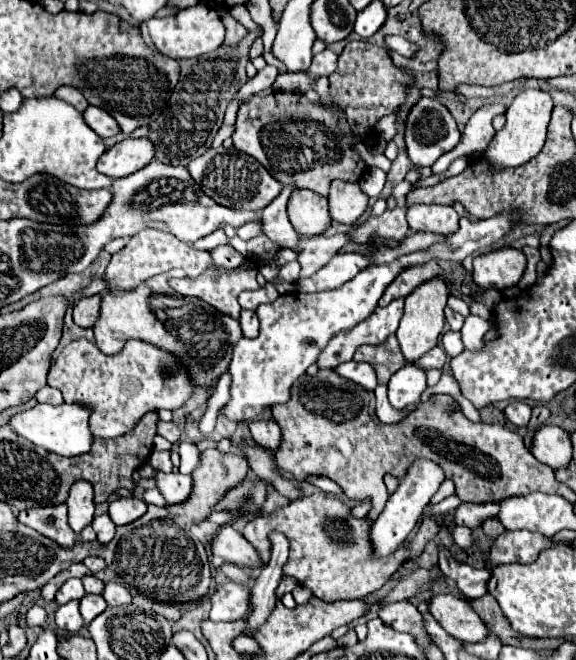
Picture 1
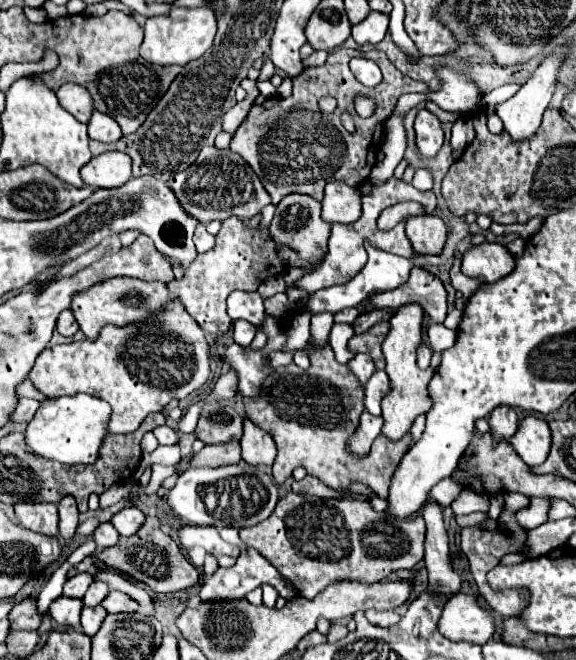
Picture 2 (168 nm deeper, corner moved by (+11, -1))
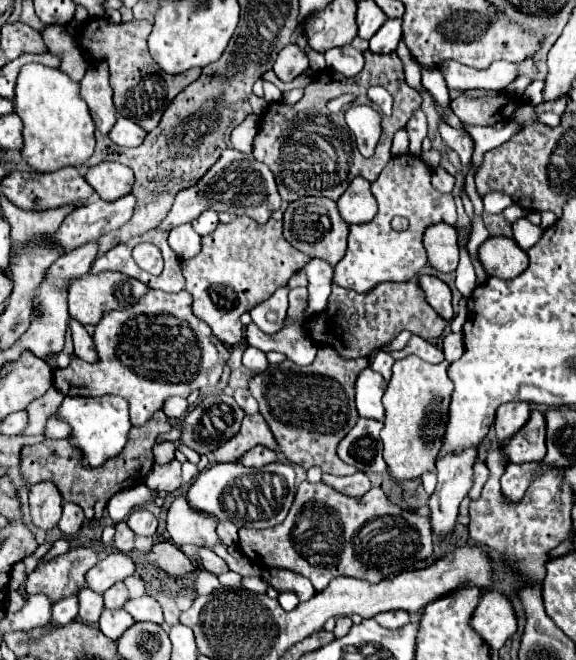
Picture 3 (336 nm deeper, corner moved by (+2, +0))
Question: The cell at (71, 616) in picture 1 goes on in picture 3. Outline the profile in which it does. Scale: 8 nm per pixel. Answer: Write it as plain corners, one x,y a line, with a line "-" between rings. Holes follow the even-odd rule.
83,588
79,592
79,618
83,622
89,622
89,624
97,624
99,622
99,616
103,612
103,596
89,590
89,588

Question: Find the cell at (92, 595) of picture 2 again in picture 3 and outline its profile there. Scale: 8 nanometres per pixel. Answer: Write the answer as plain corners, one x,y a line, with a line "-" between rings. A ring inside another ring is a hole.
119,582
119,584
111,586
103,594
103,598
105,598
105,608
117,610
117,608
123,608
123,604
129,600
129,590
127,590
127,586
123,582

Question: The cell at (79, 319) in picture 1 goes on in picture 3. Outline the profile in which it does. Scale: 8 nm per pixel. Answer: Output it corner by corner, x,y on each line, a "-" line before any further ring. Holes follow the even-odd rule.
71,320
71,332
73,332
73,344
75,344
75,356
85,362
97,362
97,350
93,346
93,338
87,334
87,330
77,322

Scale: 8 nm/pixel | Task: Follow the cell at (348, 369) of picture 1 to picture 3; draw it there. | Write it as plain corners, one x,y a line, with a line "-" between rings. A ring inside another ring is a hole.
379,352
379,354
375,356
373,364
371,364
371,370
379,372
379,374
381,374
385,380
389,380
389,378
391,378
391,366
393,366
393,362
395,362
395,358
393,358
391,354

